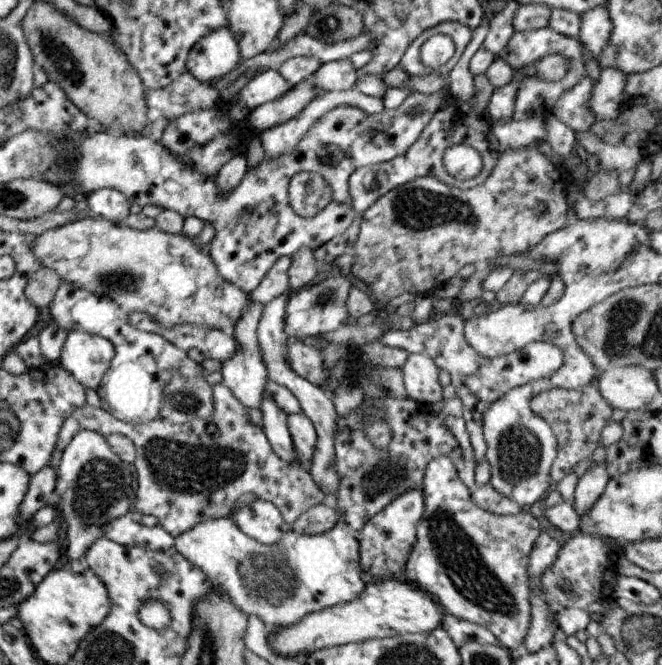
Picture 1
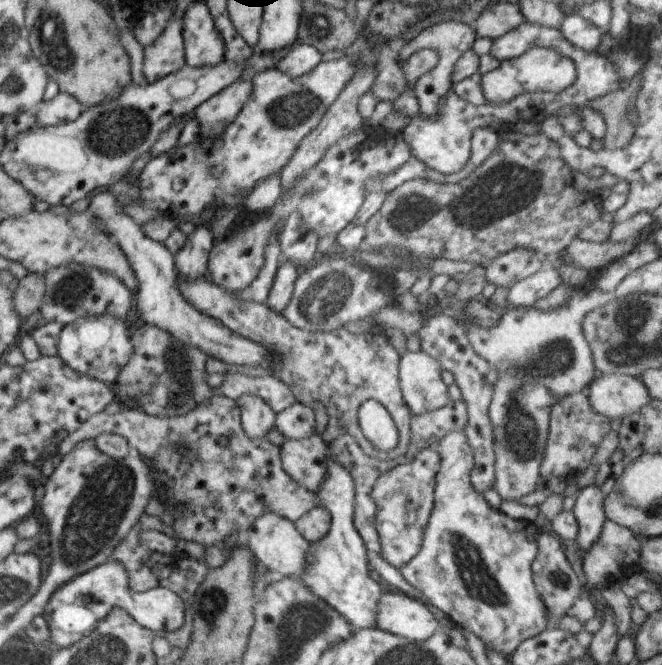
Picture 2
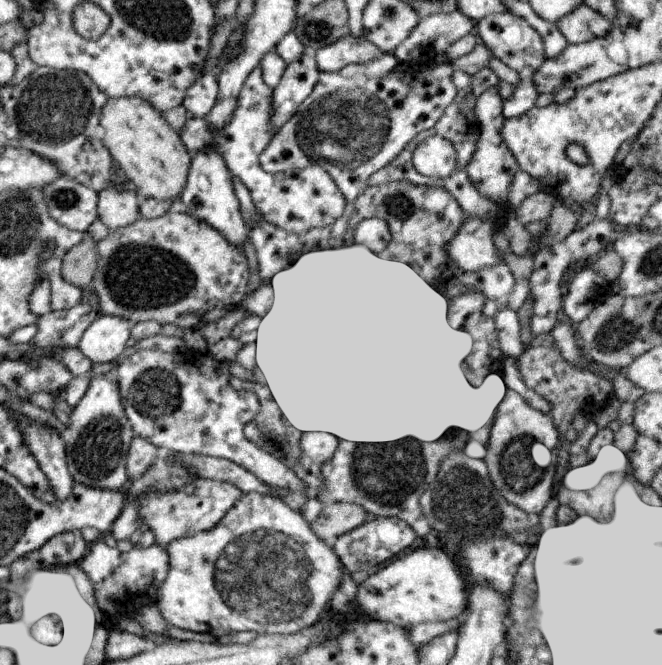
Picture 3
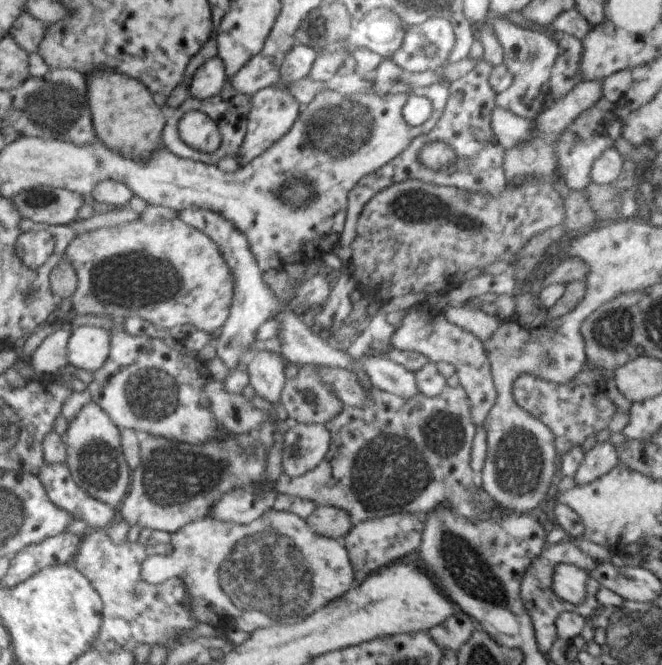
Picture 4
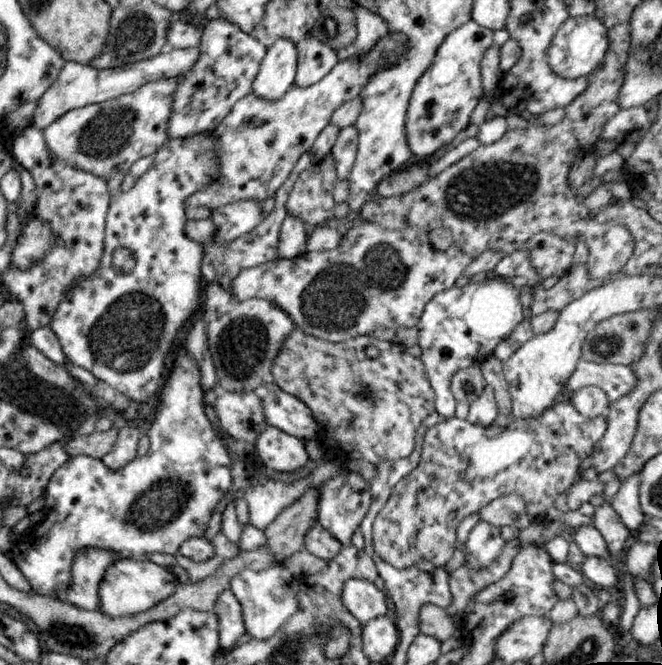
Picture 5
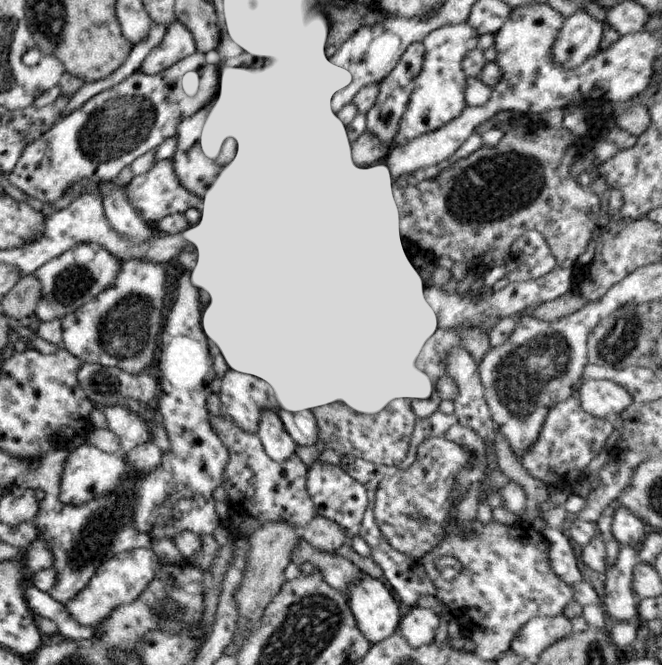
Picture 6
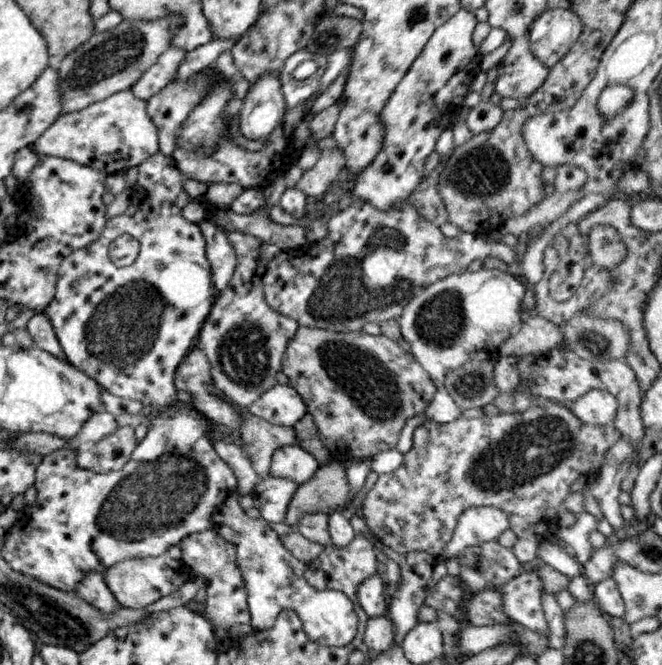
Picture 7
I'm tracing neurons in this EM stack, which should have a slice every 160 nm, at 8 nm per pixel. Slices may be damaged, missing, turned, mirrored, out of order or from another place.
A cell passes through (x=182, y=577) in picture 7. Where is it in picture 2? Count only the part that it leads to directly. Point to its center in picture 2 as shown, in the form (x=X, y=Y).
(x=74, y=612)

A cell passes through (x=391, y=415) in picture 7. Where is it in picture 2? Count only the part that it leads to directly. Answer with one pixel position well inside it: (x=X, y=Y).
(x=345, y=369)

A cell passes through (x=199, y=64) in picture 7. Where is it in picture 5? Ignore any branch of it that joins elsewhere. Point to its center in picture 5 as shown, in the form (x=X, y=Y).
(x=78, y=85)

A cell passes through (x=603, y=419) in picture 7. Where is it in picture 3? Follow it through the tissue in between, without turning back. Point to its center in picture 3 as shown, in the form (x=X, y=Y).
(x=659, y=370)

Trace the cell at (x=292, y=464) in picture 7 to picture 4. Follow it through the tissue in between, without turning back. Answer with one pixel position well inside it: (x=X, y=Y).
(x=253, y=304)

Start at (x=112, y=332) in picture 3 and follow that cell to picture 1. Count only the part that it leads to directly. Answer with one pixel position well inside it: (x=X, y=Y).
(x=85, y=357)

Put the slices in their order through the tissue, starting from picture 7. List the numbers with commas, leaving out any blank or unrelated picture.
7, 5, 6, 2, 1, 4, 3

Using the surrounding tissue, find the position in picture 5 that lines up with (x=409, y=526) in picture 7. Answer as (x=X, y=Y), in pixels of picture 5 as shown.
(x=409, y=539)

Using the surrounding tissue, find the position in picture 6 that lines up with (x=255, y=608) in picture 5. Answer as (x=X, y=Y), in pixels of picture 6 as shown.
(x=262, y=606)

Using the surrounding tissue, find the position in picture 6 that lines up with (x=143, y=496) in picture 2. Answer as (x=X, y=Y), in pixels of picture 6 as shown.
(x=150, y=494)

